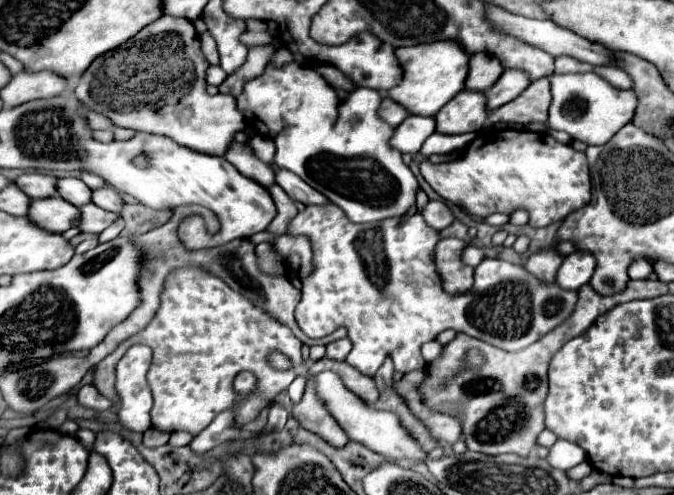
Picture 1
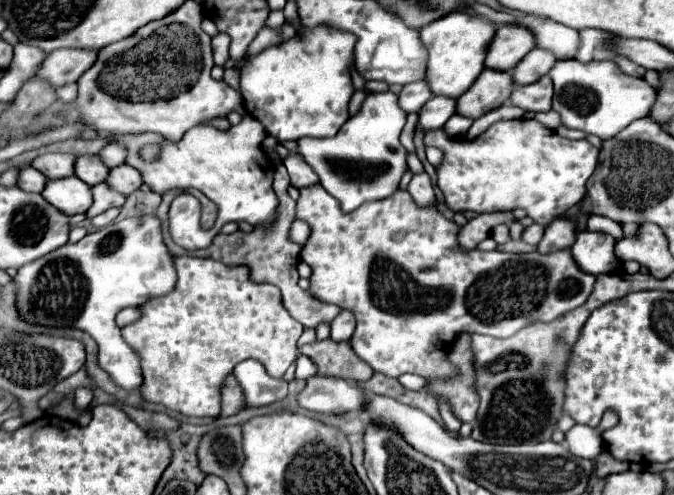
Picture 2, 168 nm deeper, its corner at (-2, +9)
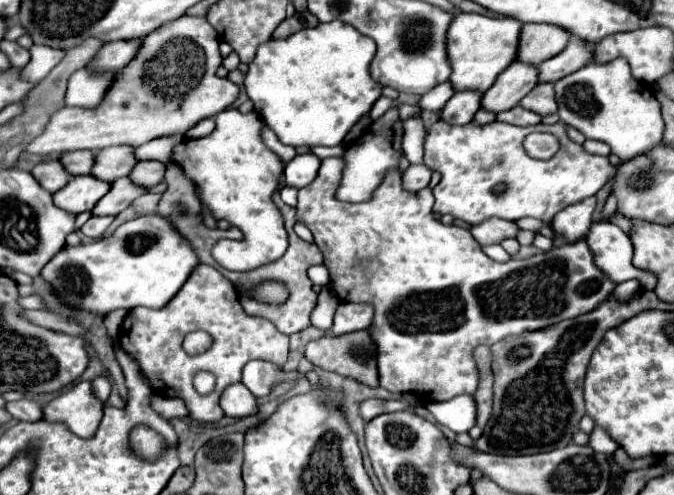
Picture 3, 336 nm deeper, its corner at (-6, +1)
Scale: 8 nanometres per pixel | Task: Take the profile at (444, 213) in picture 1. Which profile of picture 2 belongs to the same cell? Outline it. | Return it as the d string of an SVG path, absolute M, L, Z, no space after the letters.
M426 172L412 176L412 180L408 184L408 192L420 206L428 206L430 202L434 202L434 188L432 188L430 176Z

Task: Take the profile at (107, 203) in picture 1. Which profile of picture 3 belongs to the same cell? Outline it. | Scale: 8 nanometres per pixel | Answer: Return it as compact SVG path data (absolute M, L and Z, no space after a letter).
M148 160L148 162L138 162L132 172L128 174L128 178L142 188L152 188L156 184L160 184L164 180L164 170L166 166L162 162L156 160Z

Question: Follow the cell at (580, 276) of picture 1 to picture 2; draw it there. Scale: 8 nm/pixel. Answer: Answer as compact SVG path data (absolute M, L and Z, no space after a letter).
M578 232L572 246L572 256L576 264L588 274L610 274L620 268L620 260L614 256L616 240L604 232Z

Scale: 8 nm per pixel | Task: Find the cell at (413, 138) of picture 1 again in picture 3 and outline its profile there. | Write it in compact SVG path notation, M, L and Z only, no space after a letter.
M472 90L466 92L456 92L444 110L440 110L440 120L448 124L468 124L472 122L474 114L480 110L480 98L482 94L476 94Z

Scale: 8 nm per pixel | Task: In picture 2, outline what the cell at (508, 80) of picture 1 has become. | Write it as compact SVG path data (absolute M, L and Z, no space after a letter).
M534 48L524 60L518 62L518 66L512 70L512 78L516 84L532 84L544 74L550 72L554 66L556 56L550 50L544 48Z

